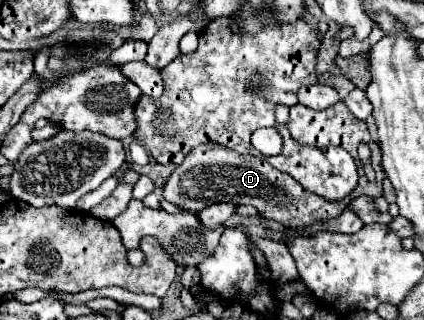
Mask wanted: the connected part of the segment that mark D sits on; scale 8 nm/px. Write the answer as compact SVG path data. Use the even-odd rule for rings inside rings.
M197 145L185 161L171 173L163 187L163 195L169 203L185 211L201 211L213 203L233 203L233 205L253 205L257 211L269 211L269 219L281 219L283 227L305 229L317 221L329 221L341 215L349 203L349 195L341 201L325 201L319 195L303 189L291 175L273 169L265 159L243 157L233 149L213 145L207 153L205 147ZM213 169L213 171L211 171ZM207 171L207 175L205 175Z

